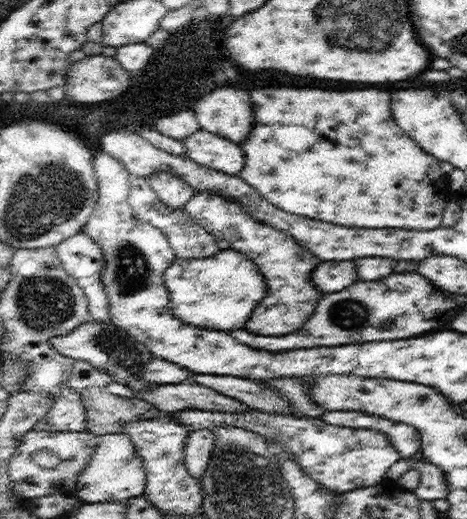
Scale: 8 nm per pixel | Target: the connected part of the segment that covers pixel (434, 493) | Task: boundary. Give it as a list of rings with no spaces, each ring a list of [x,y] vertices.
[[[409,459],[411,469],[419,472],[419,486],[415,488],[414,494],[420,500],[438,500],[439,498],[446,499],[449,494],[449,483],[445,479],[445,473],[441,468],[435,467],[431,462],[419,461],[414,462]]]

